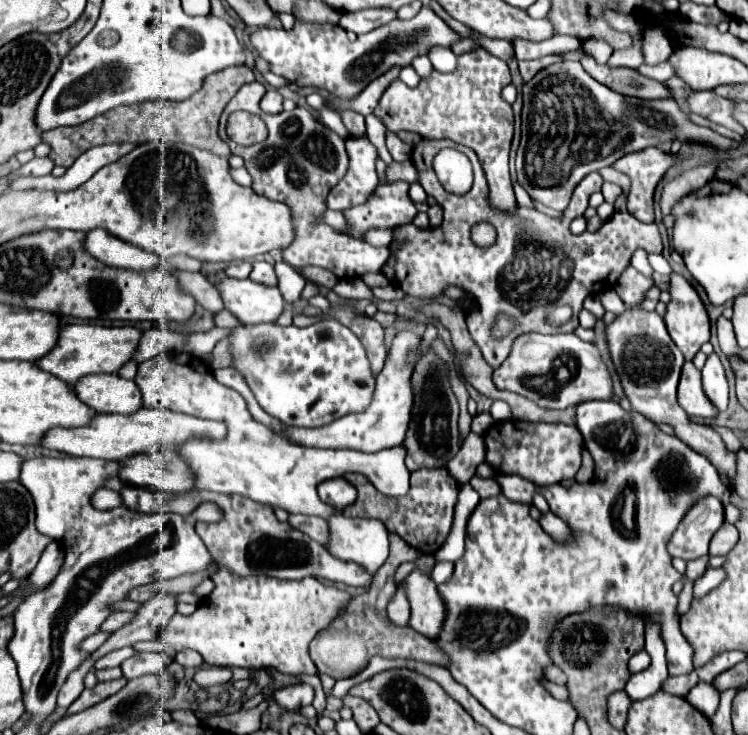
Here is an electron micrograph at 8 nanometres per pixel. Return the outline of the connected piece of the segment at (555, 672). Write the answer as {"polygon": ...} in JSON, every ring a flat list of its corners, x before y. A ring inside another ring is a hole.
{"polygon":[[551,664,544,668,544,675,546,679,548,679,549,681,555,684,558,684,561,686,565,686,566,684,567,677,561,671,561,669,554,664]]}

